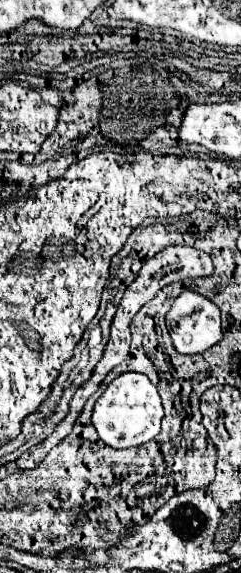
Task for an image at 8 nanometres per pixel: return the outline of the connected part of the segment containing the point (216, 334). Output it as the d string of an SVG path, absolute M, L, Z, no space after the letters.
M185 289L173 301L171 309L165 315L167 329L169 329L169 335L173 339L173 347L177 349L177 353L197 355L197 353L203 353L203 351L211 349L213 345L217 345L223 339L223 329L221 329L221 317L219 315L221 315L221 311L211 299L203 297L197 291Z

